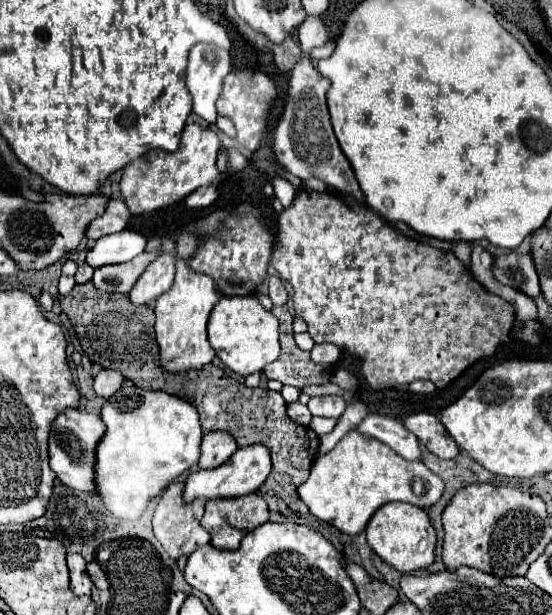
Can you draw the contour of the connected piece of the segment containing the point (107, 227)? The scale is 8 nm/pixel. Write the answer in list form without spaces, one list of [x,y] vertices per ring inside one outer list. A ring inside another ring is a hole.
[[[109,200],[105,214],[95,218],[95,222],[91,222],[91,226],[87,228],[87,238],[97,240],[105,234],[121,232],[127,226],[129,218],[131,218],[131,214],[123,200]]]

